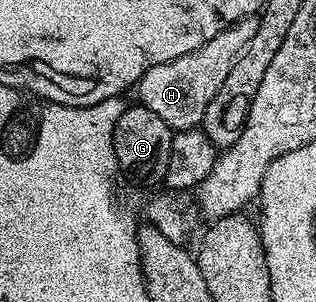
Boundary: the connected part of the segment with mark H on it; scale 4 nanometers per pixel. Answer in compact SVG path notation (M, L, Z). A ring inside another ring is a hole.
M258 16L240 18L240 22L220 30L216 38L208 38L208 42L192 50L192 54L184 54L167 64L152 66L138 79L136 85L136 93L142 99L139 100L141 107L164 118L164 122L168 122L168 126L175 130L199 127L204 118L204 110L208 110L208 102L216 98L232 66L244 58L244 50L248 50L248 42L252 42L257 25Z

